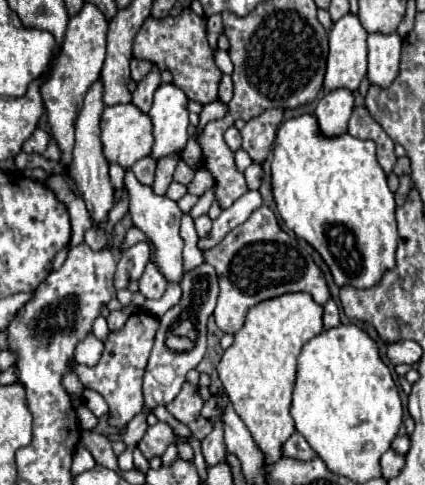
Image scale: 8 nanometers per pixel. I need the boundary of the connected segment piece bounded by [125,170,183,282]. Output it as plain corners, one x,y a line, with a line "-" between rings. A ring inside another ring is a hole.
125,170
125,190
129,194
129,214
133,224
141,232
145,232
145,236
149,236
155,244
155,254
151,256
151,260
159,266
159,270
165,274
167,280
181,282
183,278
183,264
181,264
183,238
179,234
179,226
183,218
181,208
177,206
177,202
173,202
167,196
155,196
155,192
151,192
151,186
141,184
131,170

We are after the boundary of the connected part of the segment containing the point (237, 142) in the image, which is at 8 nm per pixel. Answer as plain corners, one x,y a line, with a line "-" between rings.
231,126
231,128
225,132
225,142
227,142
227,146
229,146
233,152
237,152
237,150
241,148
241,134
235,126

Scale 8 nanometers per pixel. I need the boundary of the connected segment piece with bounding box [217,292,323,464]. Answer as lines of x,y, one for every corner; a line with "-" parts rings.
289,292
277,296
275,300
263,300
263,304
255,304
247,312
245,326
235,334
233,344
225,350
217,374
223,382
223,390
227,392
235,412
249,428
253,440
263,450
267,464
277,462
281,458
281,444
295,432
295,422
289,412
291,408
291,394
295,384
295,362
301,352
301,346
317,336
323,330
323,306
315,304
313,296
307,292

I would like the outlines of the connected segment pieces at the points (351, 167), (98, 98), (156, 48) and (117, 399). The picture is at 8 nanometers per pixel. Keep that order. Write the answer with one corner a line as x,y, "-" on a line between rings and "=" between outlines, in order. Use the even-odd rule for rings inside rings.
309,112
293,120
285,120
275,138
271,192
287,228
291,228
299,238
307,240
323,256
337,286
351,284
355,288
369,288
379,282
385,270
395,266
395,250
399,240
395,196
387,186
387,174
375,158
373,140
361,140
349,132
339,136
323,136
315,114
=
95,80
87,94
85,94
85,102
83,108
79,112
77,124
75,124
75,148
73,148
73,160
67,168
69,178
75,180
77,190
81,194
81,198
87,204
87,210
91,212
95,222
101,222
107,218
107,212
113,208
113,186
109,180
109,162
103,156
103,144
101,144
101,136
99,136
99,116
103,114
103,80
=
189,8
183,10
177,18
165,16
163,20
155,20
149,16
133,42
133,56
149,60
157,64
161,70
173,72
173,84
177,84
189,100
199,104
209,104
217,100
217,86
221,80
221,70
213,62
211,46
207,44
205,34
205,18
201,18
=
137,310
127,318
125,326
119,332
109,332
103,356
95,366
71,362
71,368
79,376
81,384
85,388
99,392
109,404
109,422
113,426
123,428
135,414
143,410
143,390
141,390
143,372
147,368
147,356
153,348
157,330
159,330
159,318
155,318
145,310

